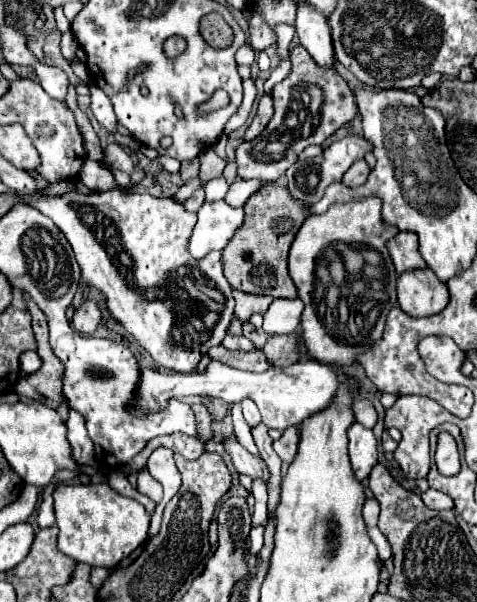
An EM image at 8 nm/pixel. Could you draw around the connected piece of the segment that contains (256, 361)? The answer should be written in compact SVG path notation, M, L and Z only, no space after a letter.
M220 344L210 348L208 354L214 360L219 360L235 369L253 373L263 373L269 370L269 366L271 366L265 358L265 354L257 348L253 352L241 354L241 352L229 350Z

